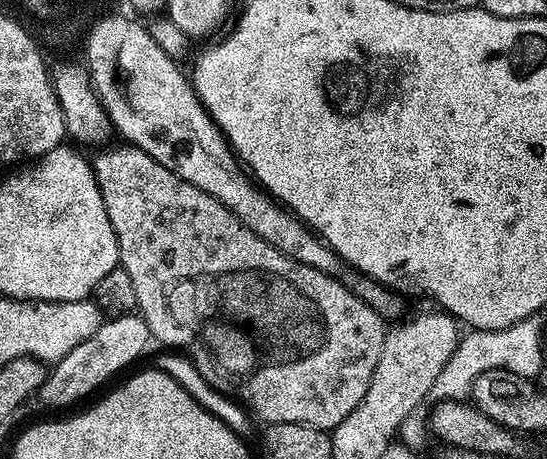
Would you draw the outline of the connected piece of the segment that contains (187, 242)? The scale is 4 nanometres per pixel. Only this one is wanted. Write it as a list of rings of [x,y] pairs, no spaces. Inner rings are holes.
[[[123,143],[123,144],[120,144],[120,146],[121,146],[121,147],[120,147],[120,149],[107,149],[107,148],[104,148],[104,149],[103,149],[103,150],[102,150],[102,151],[99,151],[99,152],[103,152],[103,151],[104,151],[104,153],[99,153],[99,154],[97,154],[97,155],[96,155],[96,157],[93,157],[93,168],[94,168],[94,171],[95,171],[95,178],[96,178],[96,179],[97,179],[97,183],[98,183],[98,184],[99,184],[99,190],[100,190],[100,191],[101,191],[101,199],[105,199],[105,211],[106,211],[106,212],[107,212],[107,214],[108,214],[108,215],[109,215],[109,223],[113,223],[113,231],[114,231],[114,232],[115,232],[115,234],[116,234],[116,235],[117,235],[117,247],[118,247],[118,248],[119,248],[119,265],[120,265],[120,266],[121,266],[121,267],[122,267],[122,269],[123,269],[123,270],[125,270],[125,272],[128,272],[128,273],[129,273],[129,278],[130,278],[130,279],[132,279],[132,283],[133,283],[133,290],[135,290],[135,291],[136,291],[136,303],[137,303],[137,313],[138,313],[138,316],[140,316],[140,317],[142,317],[142,318],[143,318],[143,321],[144,321],[144,322],[145,322],[145,323],[146,323],[146,324],[147,324],[147,326],[148,326],[148,327],[149,327],[149,331],[150,331],[150,332],[151,332],[151,335],[152,335],[152,338],[154,338],[154,340],[155,340],[155,341],[156,341],[156,342],[158,342],[158,341],[160,341],[160,343],[161,343],[161,344],[163,344],[163,347],[170,347],[170,348],[171,348],[171,349],[172,349],[172,350],[175,350],[175,351],[185,351],[185,353],[186,353],[186,355],[188,355],[188,356],[189,356],[189,357],[190,357],[190,358],[191,358],[191,359],[192,359],[192,360],[193,360],[193,361],[194,361],[194,362],[195,362],[195,365],[196,365],[196,367],[197,367],[197,371],[199,371],[199,372],[200,372],[200,373],[201,373],[201,375],[202,375],[202,376],[203,376],[203,377],[204,377],[204,378],[205,378],[205,380],[207,380],[207,381],[208,381],[208,383],[209,383],[209,384],[210,384],[210,385],[211,385],[211,386],[212,386],[212,388],[214,388],[214,389],[215,389],[215,390],[217,390],[217,391],[218,391],[218,392],[221,392],[221,393],[223,393],[223,394],[226,394],[226,395],[227,395],[227,396],[229,396],[229,397],[230,397],[230,398],[234,398],[234,399],[235,399],[235,401],[237,401],[237,402],[239,402],[239,403],[240,403],[240,404],[241,404],[241,405],[242,405],[242,406],[244,406],[244,407],[246,407],[246,408],[247,408],[247,409],[248,409],[248,410],[250,410],[250,412],[251,412],[251,413],[252,413],[252,414],[254,414],[254,416],[255,416],[255,417],[256,417],[256,418],[258,418],[258,420],[259,420],[259,421],[260,421],[260,419],[261,419],[261,420],[263,420],[263,423],[266,423],[266,424],[267,424],[267,425],[276,425],[276,424],[277,424],[277,423],[297,423],[297,424],[298,424],[298,425],[312,425],[312,426],[313,426],[313,427],[314,427],[314,429],[322,429],[322,430],[324,430],[324,431],[334,431],[334,430],[335,430],[335,428],[336,428],[336,427],[337,427],[337,426],[338,426],[338,425],[340,425],[340,424],[341,424],[341,423],[342,423],[342,421],[343,421],[343,420],[344,420],[344,419],[346,419],[346,418],[347,418],[347,416],[348,416],[348,415],[350,415],[350,413],[351,413],[351,412],[352,412],[352,411],[354,411],[354,409],[356,409],[356,408],[357,408],[357,406],[358,406],[358,405],[359,405],[359,404],[360,404],[360,403],[361,403],[361,399],[365,399],[365,391],[369,391],[369,383],[370,383],[370,382],[371,382],[371,380],[372,380],[372,379],[373,379],[373,375],[374,375],[374,374],[375,374],[375,368],[376,368],[376,367],[377,367],[377,359],[381,359],[381,351],[382,351],[382,350],[383,350],[383,340],[384,340],[384,339],[385,339],[385,335],[386,335],[386,334],[387,334],[387,332],[388,332],[388,330],[387,330],[387,329],[386,329],[386,328],[385,328],[385,321],[384,321],[384,318],[382,318],[382,317],[380,317],[380,315],[379,315],[379,313],[378,313],[378,312],[377,312],[377,311],[373,311],[373,307],[369,307],[369,303],[365,303],[365,302],[364,302],[364,301],[363,301],[363,300],[361,300],[361,299],[360,299],[360,298],[359,298],[359,297],[358,297],[358,295],[356,295],[356,294],[355,294],[355,293],[354,293],[354,292],[353,292],[353,291],[352,291],[352,289],[348,289],[348,288],[347,288],[347,286],[346,286],[346,285],[344,285],[344,284],[343,284],[343,282],[342,282],[342,281],[340,281],[340,280],[339,280],[339,278],[338,278],[338,277],[331,277],[331,276],[329,276],[329,274],[327,274],[327,273],[322,273],[322,272],[321,272],[321,271],[317,271],[317,270],[316,270],[316,269],[314,269],[314,268],[313,268],[313,267],[309,267],[309,266],[308,266],[308,265],[306,265],[306,264],[305,264],[305,263],[301,263],[301,262],[300,262],[300,261],[298,261],[298,260],[297,260],[297,259],[293,259],[293,258],[292,258],[292,257],[290,257],[290,256],[289,256],[289,255],[285,255],[285,254],[284,254],[284,253],[282,253],[282,252],[281,252],[281,251],[277,251],[277,247],[273,247],[273,246],[272,246],[272,245],[270,245],[270,244],[269,244],[269,243],[265,243],[265,239],[261,239],[261,238],[260,238],[260,237],[258,237],[258,236],[257,236],[257,235],[253,235],[253,231],[249,231],[249,227],[245,227],[245,223],[241,223],[241,222],[240,222],[240,221],[238,221],[238,219],[236,219],[236,217],[235,217],[235,216],[234,216],[234,215],[232,215],[232,213],[231,213],[231,212],[229,212],[229,210],[228,210],[228,209],[227,209],[227,208],[225,208],[225,206],[224,206],[224,205],[223,205],[223,204],[221,204],[221,202],[220,202],[220,201],[218,201],[218,200],[217,200],[217,199],[213,199],[213,195],[205,195],[205,191],[201,191],[201,190],[200,190],[200,189],[198,189],[198,188],[197,188],[197,187],[193,187],[193,183],[185,183],[185,179],[181,179],[181,178],[180,178],[180,177],[178,177],[178,176],[177,176],[177,175],[173,175],[173,171],[169,171],[169,167],[161,167],[161,163],[157,163],[157,159],[153,159],[153,158],[152,158],[152,157],[150,157],[150,156],[149,156],[149,155],[145,155],[145,151],[141,151],[141,150],[140,150],[140,149],[138,149],[138,147],[137,147],[137,146],[136,146],[136,145],[128,145],[128,144],[126,144],[126,143]]]

